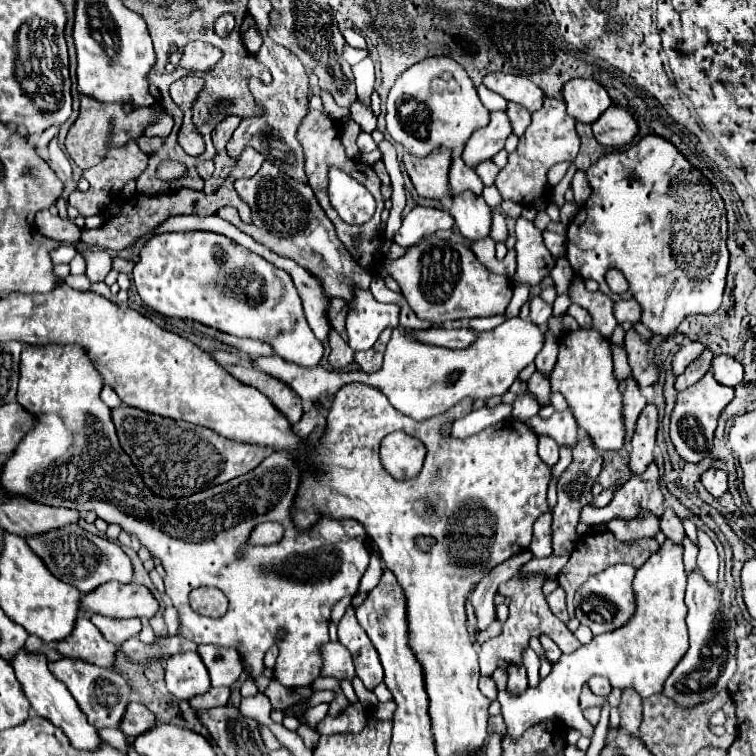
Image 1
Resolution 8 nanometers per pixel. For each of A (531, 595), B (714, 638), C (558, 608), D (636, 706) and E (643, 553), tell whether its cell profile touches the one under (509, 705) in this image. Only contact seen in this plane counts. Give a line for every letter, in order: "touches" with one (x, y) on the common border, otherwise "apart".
A: touches (572, 651)
B: touches (687, 632)
C: apart
D: touches (633, 690)
E: touches (649, 557)

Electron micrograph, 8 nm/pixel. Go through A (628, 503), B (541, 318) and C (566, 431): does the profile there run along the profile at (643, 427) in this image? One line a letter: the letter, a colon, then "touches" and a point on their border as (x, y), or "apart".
A: touches (643, 471)
B: apart
C: apart

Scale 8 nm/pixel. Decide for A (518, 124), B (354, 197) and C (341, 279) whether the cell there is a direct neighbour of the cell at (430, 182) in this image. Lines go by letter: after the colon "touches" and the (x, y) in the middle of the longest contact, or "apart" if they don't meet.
A: apart
B: apart
C: apart

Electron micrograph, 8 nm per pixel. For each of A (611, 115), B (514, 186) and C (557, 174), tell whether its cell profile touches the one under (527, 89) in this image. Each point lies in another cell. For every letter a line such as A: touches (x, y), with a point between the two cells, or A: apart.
A: apart
B: touches (541, 107)
C: apart

